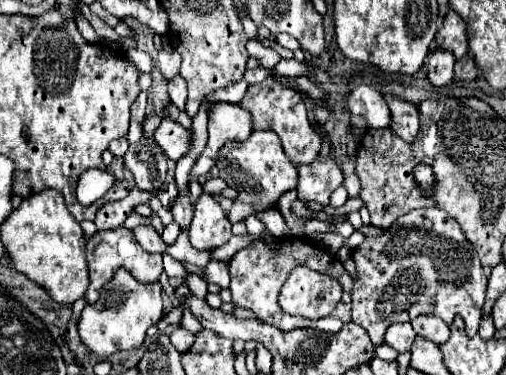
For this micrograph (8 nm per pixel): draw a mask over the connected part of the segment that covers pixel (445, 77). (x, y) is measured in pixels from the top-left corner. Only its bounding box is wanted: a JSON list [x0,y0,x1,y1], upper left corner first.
[426,50,454,86]

